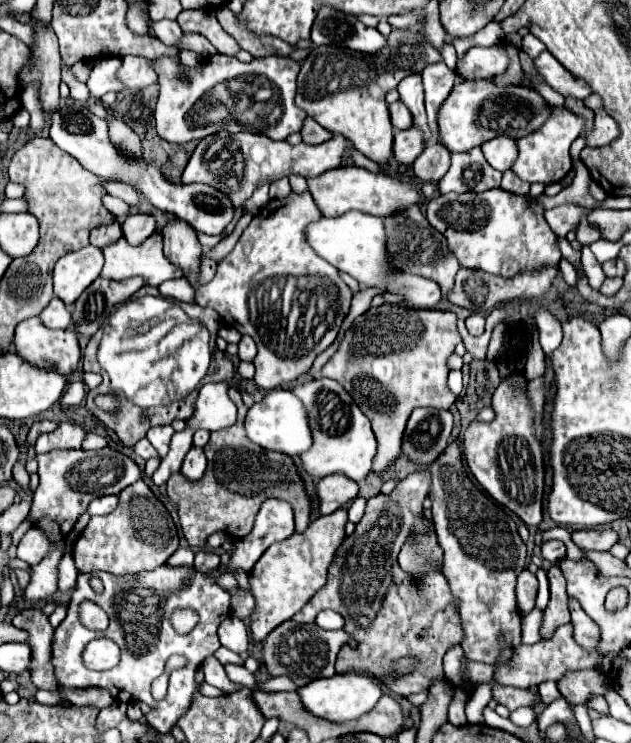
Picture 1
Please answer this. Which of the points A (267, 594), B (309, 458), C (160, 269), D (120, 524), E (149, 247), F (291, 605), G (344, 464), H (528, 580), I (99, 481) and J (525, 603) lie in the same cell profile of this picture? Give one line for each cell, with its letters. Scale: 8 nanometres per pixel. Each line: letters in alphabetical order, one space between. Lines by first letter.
A F
B G
C E
D
H J
I

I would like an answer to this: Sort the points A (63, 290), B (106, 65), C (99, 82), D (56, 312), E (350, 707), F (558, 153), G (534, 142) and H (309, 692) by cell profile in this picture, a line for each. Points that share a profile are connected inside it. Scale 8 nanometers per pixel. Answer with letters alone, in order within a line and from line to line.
A
B C
D
E H
F G

